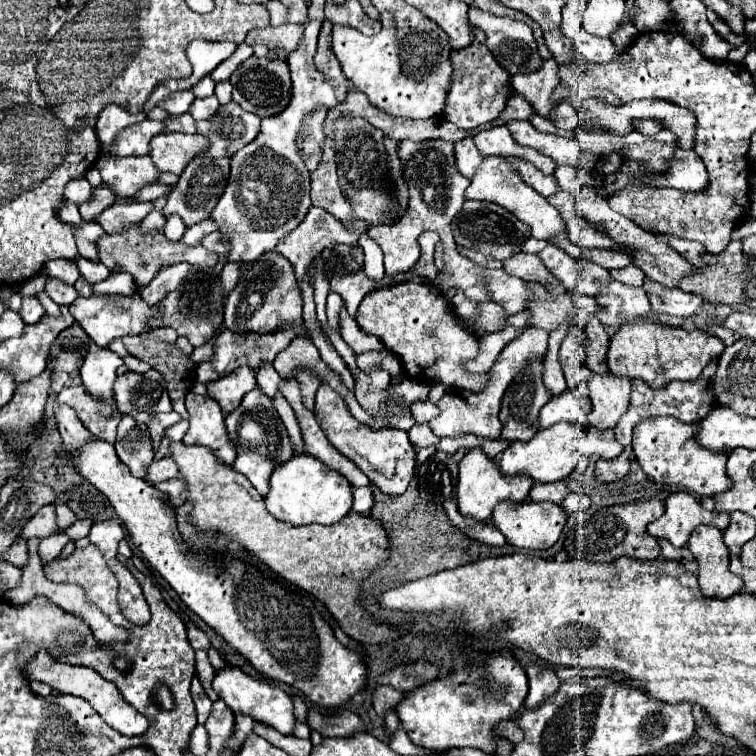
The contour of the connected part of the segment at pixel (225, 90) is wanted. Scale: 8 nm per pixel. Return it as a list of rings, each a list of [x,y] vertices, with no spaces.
[[[228,81],[224,83],[216,83],[216,97],[218,101],[224,105],[224,103],[230,103],[232,101],[232,85]]]

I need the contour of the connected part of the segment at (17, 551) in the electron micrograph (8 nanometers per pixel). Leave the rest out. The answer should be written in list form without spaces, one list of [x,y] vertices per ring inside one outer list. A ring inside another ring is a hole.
[[[20,539],[16,543],[12,543],[12,547],[6,553],[6,561],[16,565],[16,567],[24,567],[28,561],[28,551],[26,551],[26,543]]]

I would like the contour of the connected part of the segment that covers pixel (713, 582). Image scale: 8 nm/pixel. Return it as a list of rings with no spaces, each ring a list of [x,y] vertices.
[[[700,525],[692,531],[686,549],[698,563],[698,583],[706,597],[728,599],[742,589],[742,579],[728,571],[730,551],[722,541],[722,531]]]

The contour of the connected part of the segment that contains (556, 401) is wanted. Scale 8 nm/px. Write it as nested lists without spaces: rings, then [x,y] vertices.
[[[566,389],[562,395],[552,397],[550,403],[540,411],[538,425],[540,429],[552,427],[560,421],[572,423],[574,427],[588,427],[588,413],[592,411],[592,405],[588,399],[580,397],[578,393]]]

